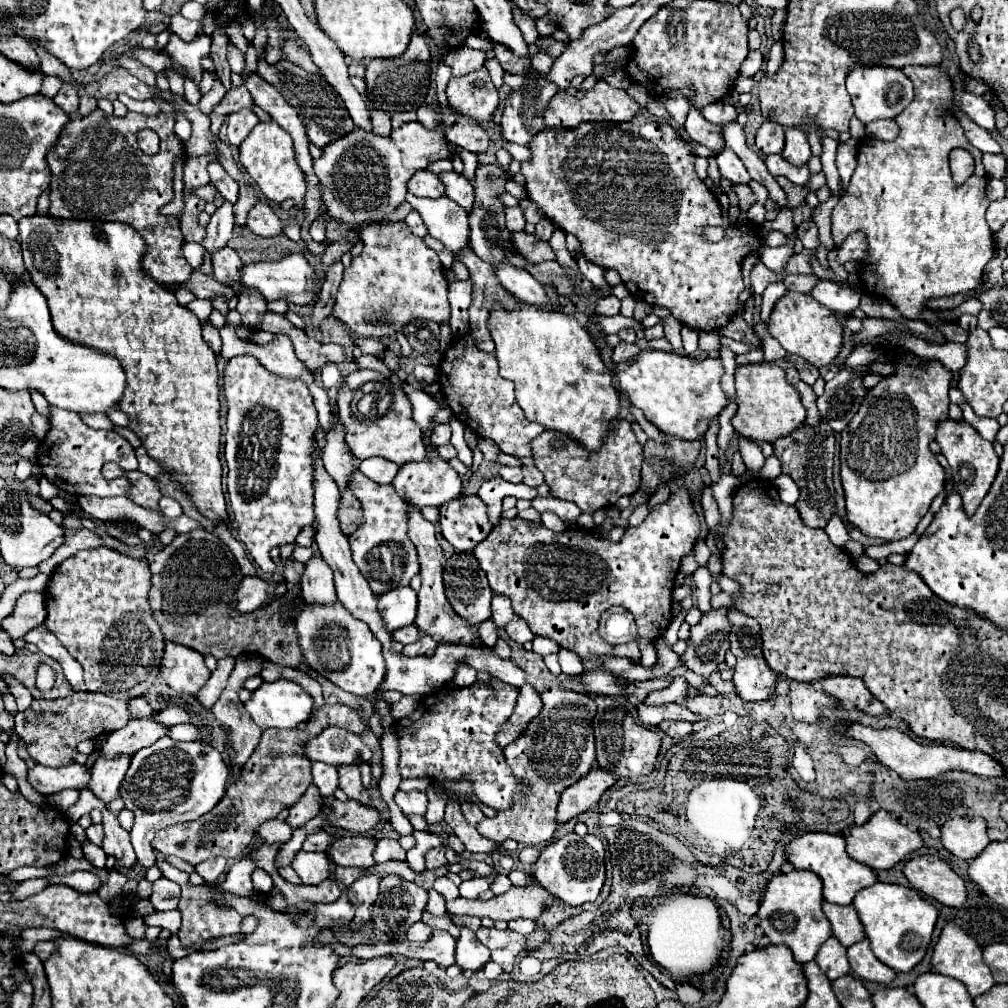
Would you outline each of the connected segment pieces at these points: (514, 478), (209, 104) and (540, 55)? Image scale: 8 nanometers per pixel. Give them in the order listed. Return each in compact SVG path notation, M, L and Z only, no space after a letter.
M502 466L500 476L508 482L522 482L522 468L512 468L512 466Z
M216 78L216 82L214 82L212 90L210 90L210 92L206 92L206 94L200 98L200 102L198 102L200 112L202 112L202 114L206 114L206 116L210 116L210 114L212 114L212 110L216 108L216 104L224 98L224 94L226 94L226 88L224 88L224 86L218 82L218 78Z
M538 50L532 56L532 70L536 70L538 74L548 74L548 70L552 68L552 64L554 64L554 56L546 54L544 50Z

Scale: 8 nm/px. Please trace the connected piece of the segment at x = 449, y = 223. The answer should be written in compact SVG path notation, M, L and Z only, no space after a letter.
M408 194L406 200L424 218L428 234L438 238L454 254L454 258L458 258L464 252L464 248L468 248L468 212L464 212L460 204L446 196L431 199L416 198L414 194Z

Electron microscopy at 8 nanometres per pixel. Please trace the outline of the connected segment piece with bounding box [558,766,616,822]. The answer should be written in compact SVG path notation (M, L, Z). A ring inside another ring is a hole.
M592 768L584 780L578 780L572 784L572 788L566 788L560 796L558 804L558 822L568 822L570 818L586 812L594 804L598 804L600 796L606 788L614 786L616 778L610 772L604 772L604 768Z

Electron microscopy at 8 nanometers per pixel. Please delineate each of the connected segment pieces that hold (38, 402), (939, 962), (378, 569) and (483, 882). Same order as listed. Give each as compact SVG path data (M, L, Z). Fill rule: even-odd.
M33 390L31 391L31 398L36 411L43 416L49 417L50 405L44 396L40 392Z
M946 924L940 932L940 938L934 946L934 952L932 952L932 968L934 972L938 974L944 974L944 976L950 976L950 978L956 978L960 980L972 998L976 996L982 996L984 992L988 992L992 986L994 986L994 980L992 980L992 972L986 968L986 964L982 962L982 948L978 946L978 942L964 934L958 926L954 924Z
M356 472L352 476L352 494L362 502L364 510L364 524L348 536L350 550L354 556L356 566L368 580L372 592L384 594L392 588L408 586L410 580L420 572L418 554L414 544L408 540L406 534L406 510L408 502L402 500L392 484L376 484L374 480L366 478L362 472Z
M474 876L470 880L464 880L460 884L460 896L464 898L478 898L482 892L486 892L490 888L490 878L482 878L482 876Z

